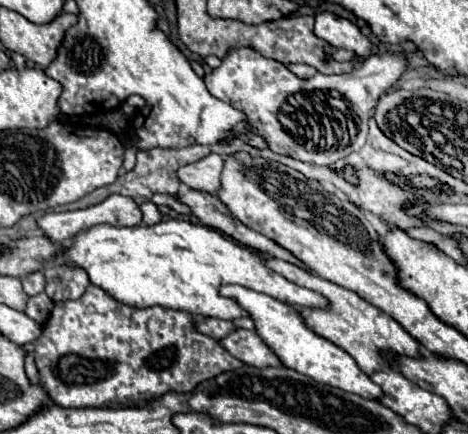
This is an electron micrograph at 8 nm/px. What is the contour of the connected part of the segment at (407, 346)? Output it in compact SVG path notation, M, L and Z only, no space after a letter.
M267 256L267 258L263 258L263 262L267 262L267 268L281 274L289 282L295 282L297 286L319 292L329 300L327 308L299 308L299 314L303 314L303 322L307 322L307 326L311 326L311 330L315 330L317 334L323 334L323 338L327 338L329 342L335 342L335 346L347 350L347 354L351 354L351 358L355 358L357 366L365 374L373 374L373 370L389 368L389 362L381 358L383 350L393 350L397 354L407 354L407 356L421 356L419 342L413 336L409 336L401 324L397 324L389 314L385 314L379 308L365 302L355 292L351 292L343 286L337 286L325 278L319 278L319 276L311 274L309 270L289 264L285 260Z

